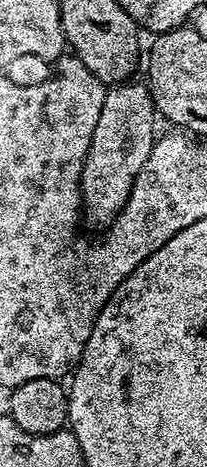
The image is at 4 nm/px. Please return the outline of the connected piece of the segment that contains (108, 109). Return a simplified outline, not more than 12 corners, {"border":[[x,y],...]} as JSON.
{"border":[[145,84],[110,87],[82,164],[84,217],[109,226],[154,149]]}

